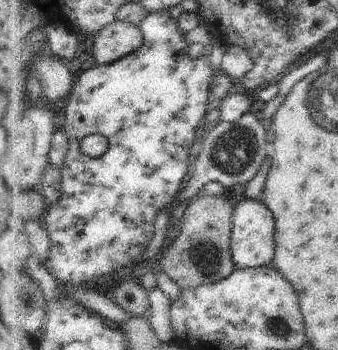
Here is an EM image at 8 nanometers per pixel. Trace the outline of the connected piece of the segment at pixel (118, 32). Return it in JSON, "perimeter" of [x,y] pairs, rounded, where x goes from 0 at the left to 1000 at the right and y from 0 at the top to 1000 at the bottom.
{"perimeter":[[[349,57],[284,106],[281,157],[290,189],[334,183],[417,140],[429,100],[411,74]]]}

